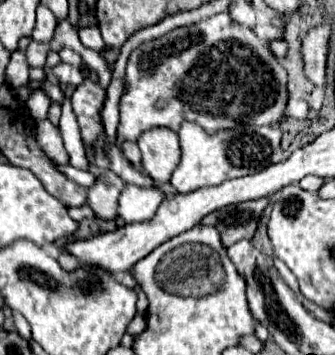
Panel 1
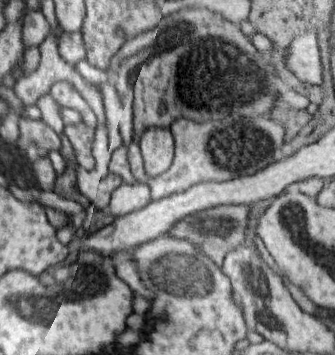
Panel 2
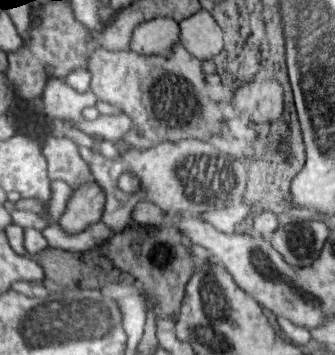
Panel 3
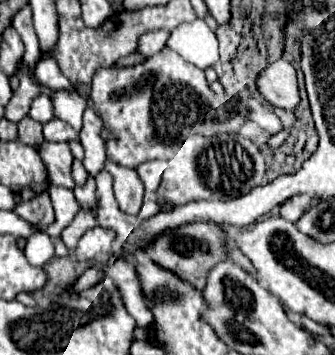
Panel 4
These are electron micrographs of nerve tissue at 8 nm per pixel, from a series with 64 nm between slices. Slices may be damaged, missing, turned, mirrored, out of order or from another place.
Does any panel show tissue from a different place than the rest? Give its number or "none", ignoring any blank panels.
none

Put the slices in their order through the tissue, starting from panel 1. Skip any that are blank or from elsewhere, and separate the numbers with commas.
1, 2, 4, 3

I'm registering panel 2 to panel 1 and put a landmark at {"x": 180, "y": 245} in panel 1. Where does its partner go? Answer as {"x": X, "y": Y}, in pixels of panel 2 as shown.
{"x": 165, "y": 248}

